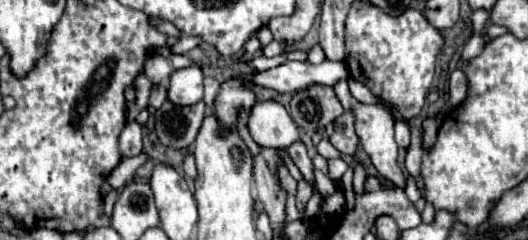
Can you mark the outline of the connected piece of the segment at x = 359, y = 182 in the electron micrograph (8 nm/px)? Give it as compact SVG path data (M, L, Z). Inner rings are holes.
M357 162L355 166L355 176L353 176L353 190L355 194L361 194L363 192L363 186L365 186L365 168L361 162Z

